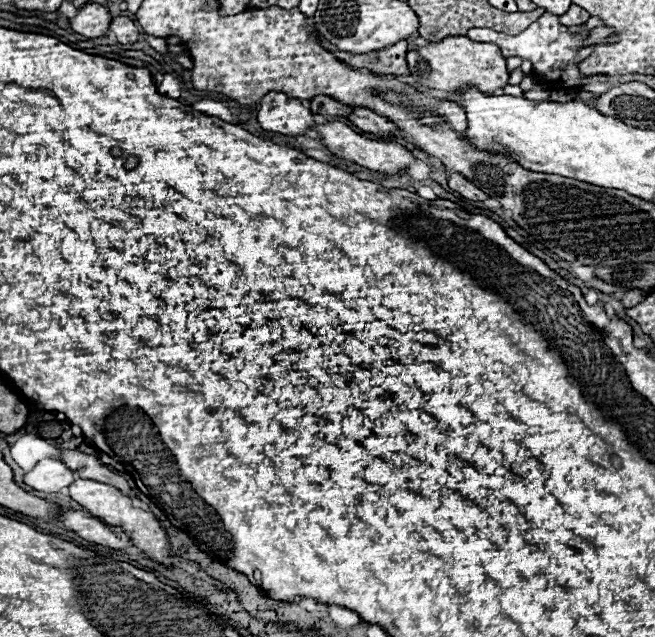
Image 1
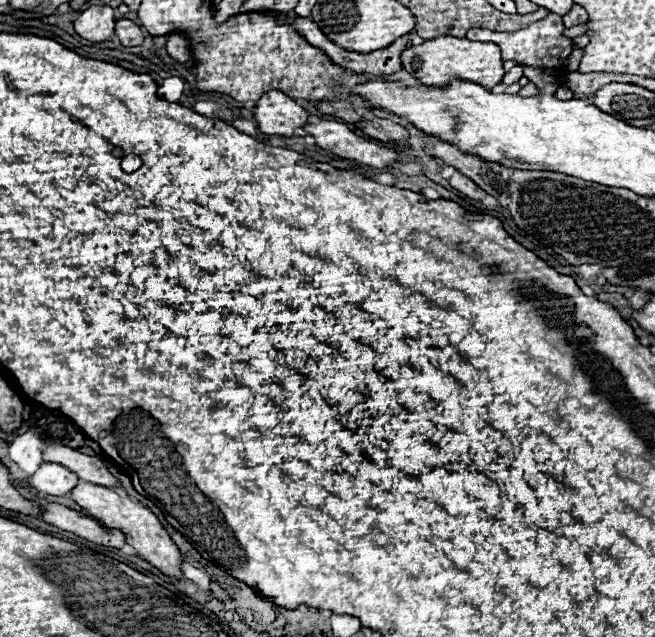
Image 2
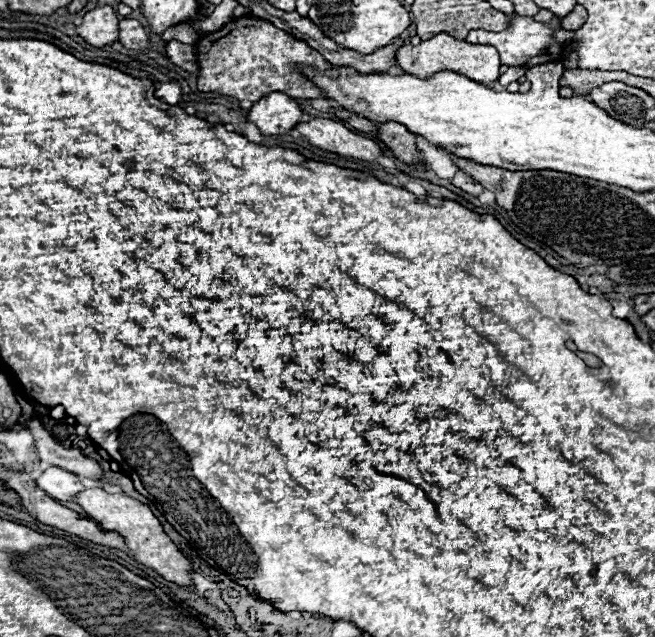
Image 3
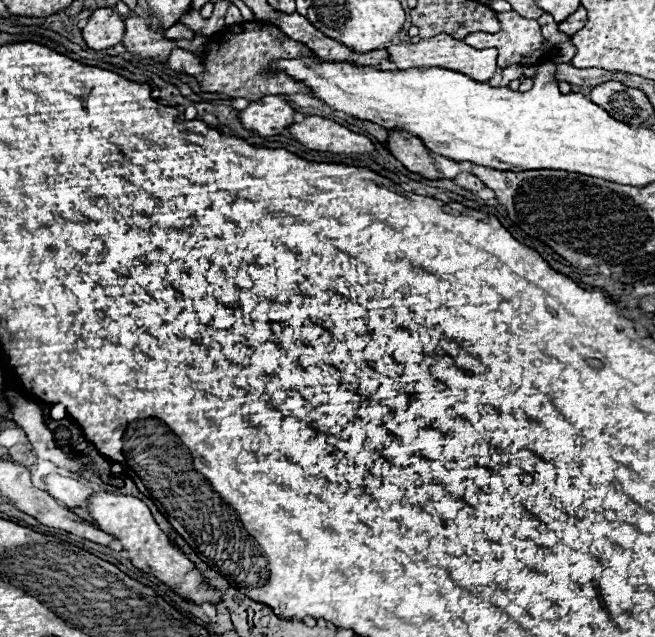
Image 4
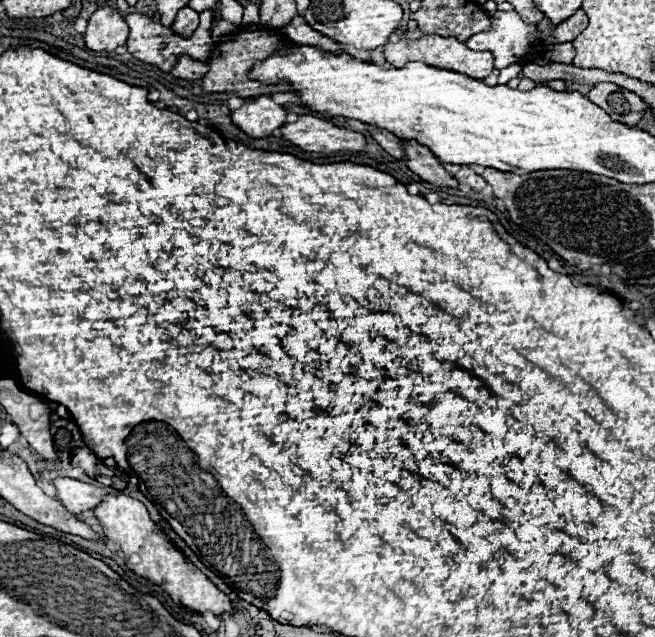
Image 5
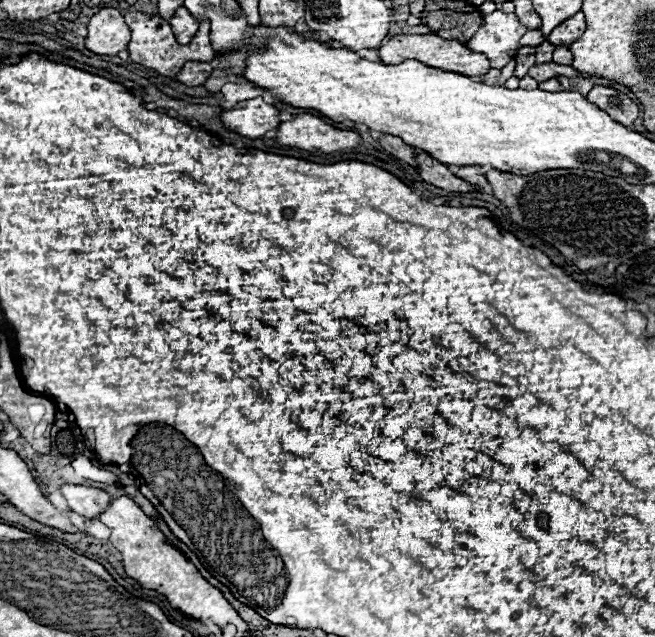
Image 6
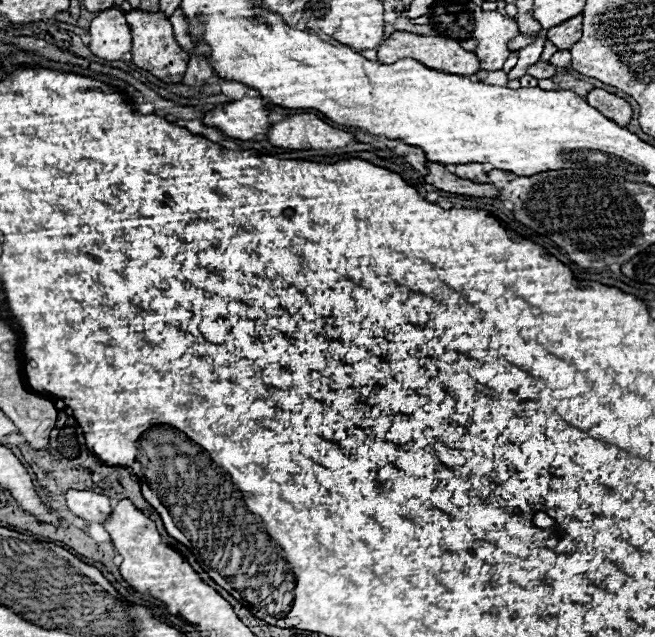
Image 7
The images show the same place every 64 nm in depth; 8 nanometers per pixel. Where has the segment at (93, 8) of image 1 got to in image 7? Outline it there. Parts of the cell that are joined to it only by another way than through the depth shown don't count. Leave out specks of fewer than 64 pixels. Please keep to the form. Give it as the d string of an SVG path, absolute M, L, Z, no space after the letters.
M116 8L102 10L90 24L90 50L106 60L122 60L130 52L132 36L124 12Z

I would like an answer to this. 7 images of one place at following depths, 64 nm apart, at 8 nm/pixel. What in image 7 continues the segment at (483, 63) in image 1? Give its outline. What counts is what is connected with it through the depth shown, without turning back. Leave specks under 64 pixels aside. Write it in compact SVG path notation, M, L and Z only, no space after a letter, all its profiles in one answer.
M394 32L390 34L390 38L382 40L378 46L378 62L382 64L392 64L400 58L414 58L418 62L422 62L424 66L432 68L432 70L440 70L446 74L464 74L464 76L472 76L478 70L482 70L480 60L474 52L468 52L460 46L458 40L446 38L446 36L418 36L418 34L410 34L410 32Z

